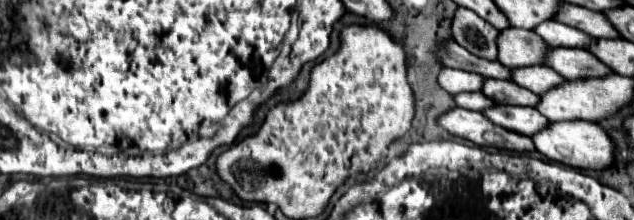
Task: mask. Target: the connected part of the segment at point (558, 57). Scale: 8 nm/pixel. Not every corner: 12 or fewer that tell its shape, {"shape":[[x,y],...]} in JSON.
{"shape":[[547,47],[547,67],[565,79],[611,73],[585,49]]}

